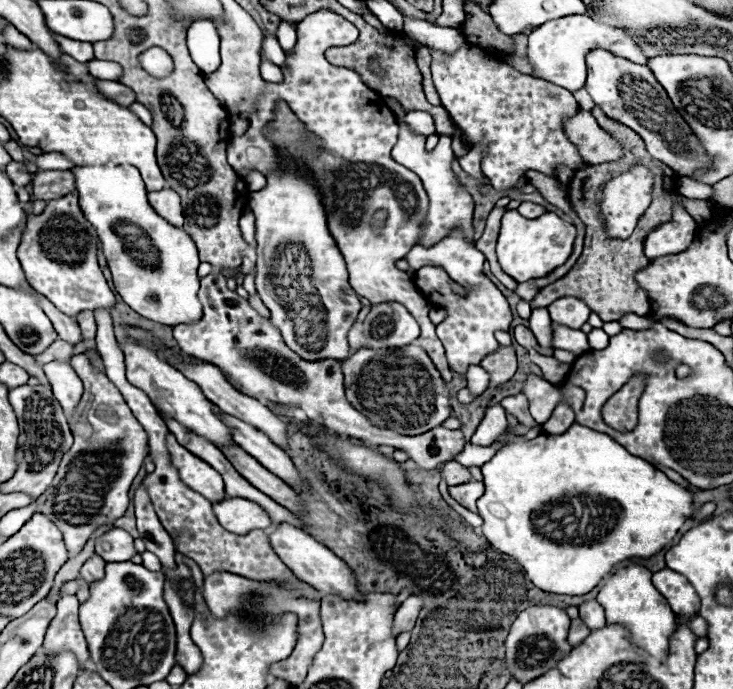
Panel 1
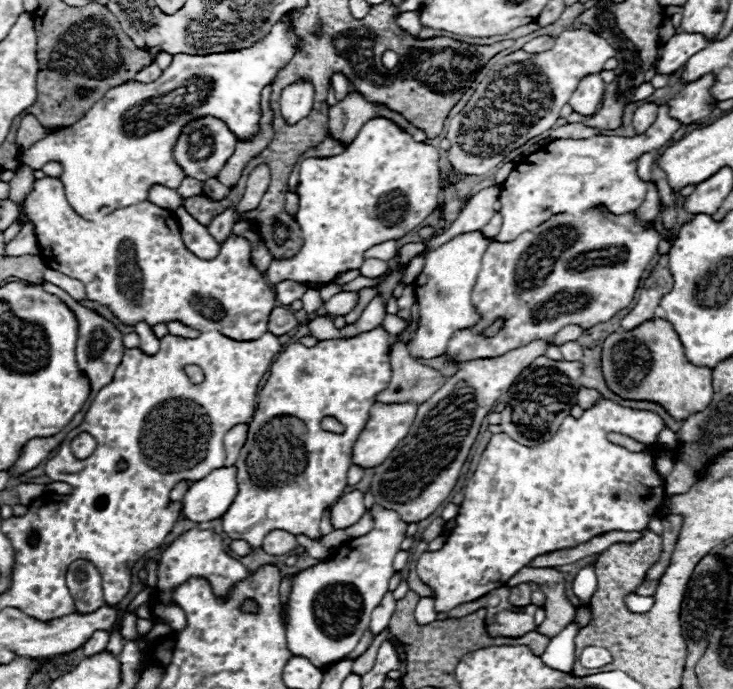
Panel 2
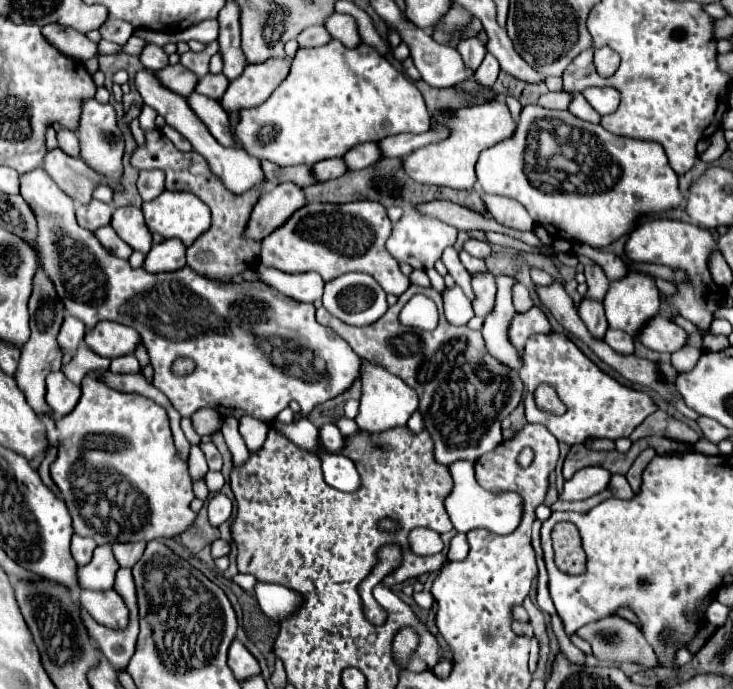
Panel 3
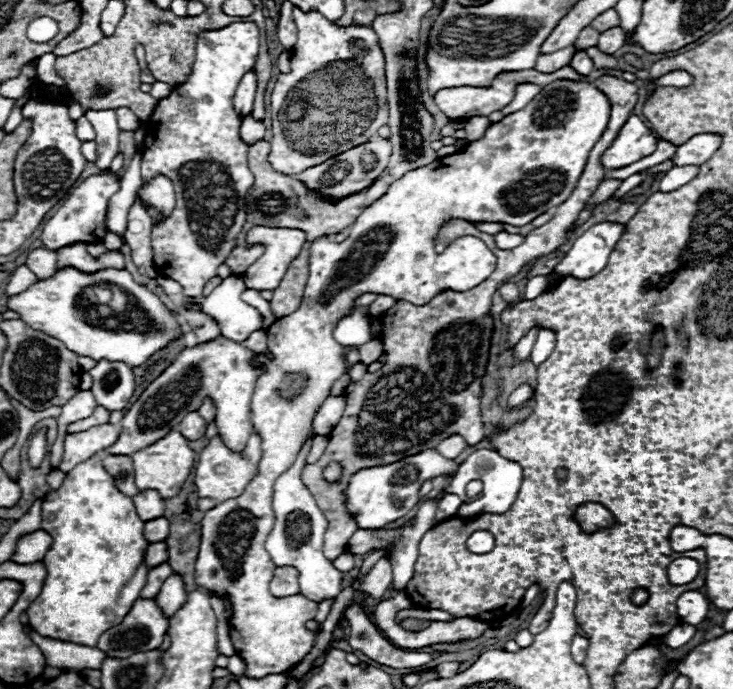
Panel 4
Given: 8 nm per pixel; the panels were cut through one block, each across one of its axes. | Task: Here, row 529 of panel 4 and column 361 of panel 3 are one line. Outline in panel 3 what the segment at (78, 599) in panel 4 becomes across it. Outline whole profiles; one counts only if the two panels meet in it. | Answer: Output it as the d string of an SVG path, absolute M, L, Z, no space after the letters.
M330 40L318 48L300 48L292 60L286 80L272 92L272 96L258 108L240 112L236 138L242 148L258 160L270 160L278 166L312 166L326 158L344 156L352 146L364 142L378 142L394 134L422 134L430 130L430 114L424 98L402 72L398 72L374 46L362 44L344 48L338 40Z

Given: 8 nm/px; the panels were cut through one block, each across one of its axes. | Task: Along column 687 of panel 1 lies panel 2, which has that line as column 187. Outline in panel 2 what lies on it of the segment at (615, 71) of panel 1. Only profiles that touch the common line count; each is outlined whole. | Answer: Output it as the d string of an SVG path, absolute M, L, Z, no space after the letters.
M204 116L204 118L190 120L182 128L182 136L178 136L178 142L174 146L174 160L184 170L186 176L196 178L196 180L208 180L220 172L224 162L232 156L234 146L236 146L234 132L222 120L212 118L212 116Z

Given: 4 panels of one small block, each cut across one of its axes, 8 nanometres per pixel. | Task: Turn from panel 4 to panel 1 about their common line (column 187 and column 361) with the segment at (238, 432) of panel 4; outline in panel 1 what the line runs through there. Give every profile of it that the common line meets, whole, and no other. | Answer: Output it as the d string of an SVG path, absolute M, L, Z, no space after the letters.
M416 346L404 348L360 348L344 362L346 398L360 414L368 416L376 428L390 428L402 436L418 436L440 426L452 412L446 386L428 354Z

